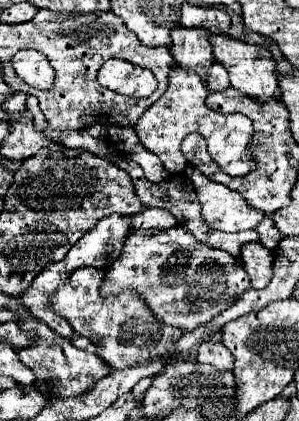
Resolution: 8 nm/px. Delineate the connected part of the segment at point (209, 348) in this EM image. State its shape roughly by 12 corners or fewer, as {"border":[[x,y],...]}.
{"border":[[219,340],[201,342],[197,362],[233,370],[233,354]]}

